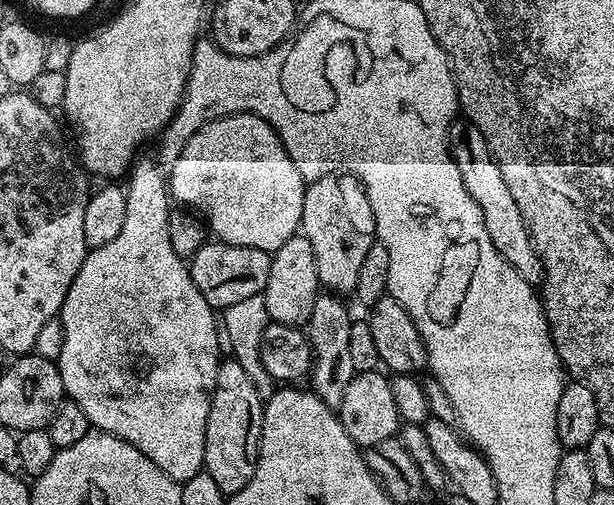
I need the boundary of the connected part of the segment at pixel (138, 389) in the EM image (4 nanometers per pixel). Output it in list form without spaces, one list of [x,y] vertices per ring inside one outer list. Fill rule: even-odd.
[[[137,158],[130,168],[127,176],[126,190],[126,217],[122,221],[122,229],[114,241],[106,241],[106,245],[93,247],[89,250],[88,256],[82,261],[82,269],[78,269],[78,277],[70,285],[66,293],[66,301],[62,305],[58,316],[58,324],[64,330],[64,340],[60,343],[60,359],[58,366],[64,394],[69,399],[73,399],[82,413],[86,413],[89,424],[95,430],[105,431],[119,439],[125,439],[134,449],[146,453],[162,473],[166,473],[175,479],[177,483],[183,484],[190,477],[201,474],[204,471],[204,450],[206,449],[206,417],[210,417],[210,401],[212,400],[212,390],[216,384],[216,374],[222,362],[220,347],[222,351],[222,335],[218,330],[217,312],[198,293],[198,285],[194,285],[192,272],[189,264],[178,253],[174,253],[174,245],[170,245],[170,192],[166,182],[166,175],[158,166],[157,160]]]

